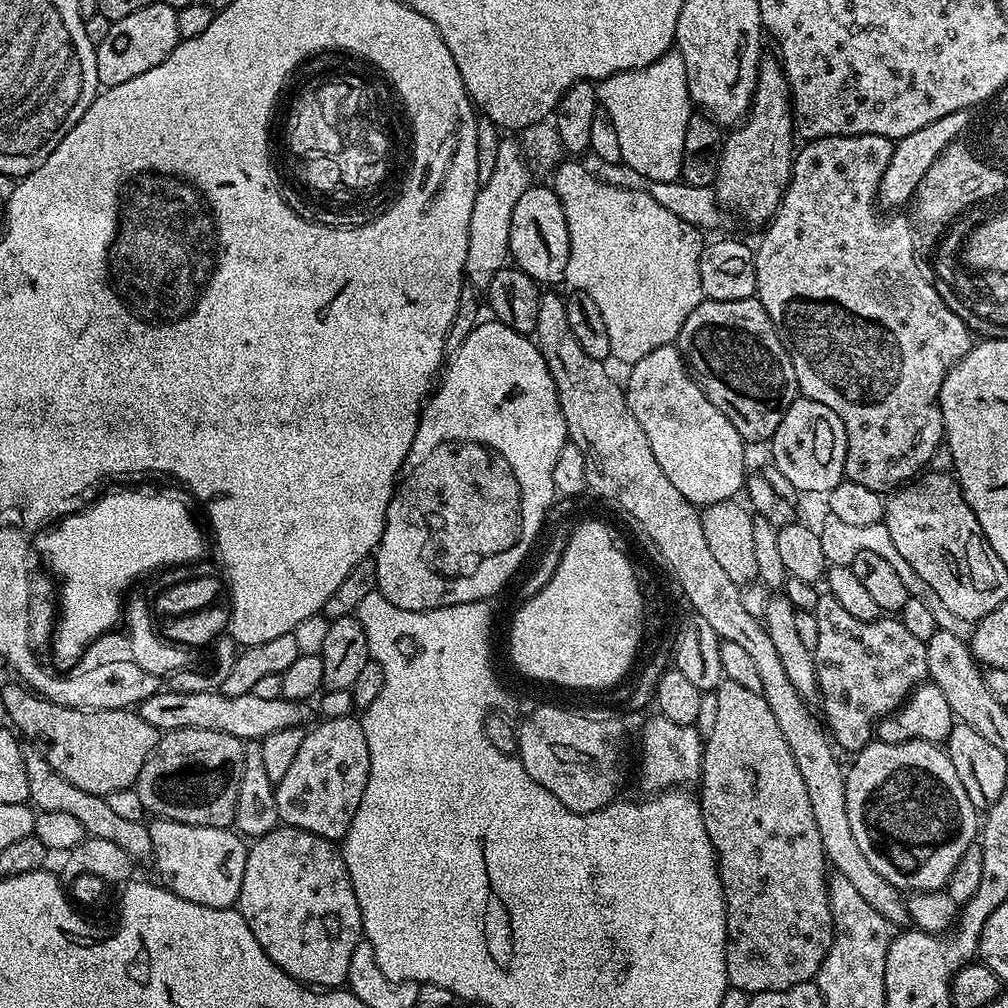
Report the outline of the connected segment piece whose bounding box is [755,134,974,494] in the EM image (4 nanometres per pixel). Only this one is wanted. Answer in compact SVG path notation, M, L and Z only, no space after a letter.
M858 134L857 136L827 136L817 140L809 140L805 148L795 153L792 161L792 177L788 183L786 194L772 215L770 223L763 229L764 241L755 249L756 283L755 299L762 302L766 314L770 314L770 322L774 322L776 333L784 349L790 354L790 362L794 366L796 386L799 395L805 400L822 402L822 406L830 406L838 418L846 426L848 449L846 450L846 466L844 475L849 480L858 482L858 486L866 486L866 490L874 490L881 494L909 483L917 474L929 467L931 456L944 440L944 423L940 413L940 391L949 368L967 354L974 343L974 336L958 315L954 314L946 302L939 296L935 283L924 277L920 269L921 257L915 246L911 245L911 236L904 220L892 222L889 218L879 216L878 186L882 182L882 174L886 174L886 166L892 157L893 141L878 134Z

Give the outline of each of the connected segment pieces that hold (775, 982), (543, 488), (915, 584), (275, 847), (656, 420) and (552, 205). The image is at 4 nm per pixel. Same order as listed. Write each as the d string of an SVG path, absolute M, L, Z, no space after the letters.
M721 680L714 690L716 696L716 721L712 729L706 732L702 744L700 758L700 813L702 822L706 822L706 834L710 834L710 842L716 847L716 866L720 869L720 885L724 891L724 909L726 910L726 926L728 927L728 945L726 946L726 970L728 982L733 989L741 988L747 994L757 992L777 992L790 986L807 984L815 981L818 970L826 958L832 945L832 911L828 897L830 865L824 855L822 838L818 835L818 822L814 822L814 810L810 806L810 794L806 794L806 782L802 782L802 773L798 770L798 762L794 762L794 754L790 754L790 746L786 746L786 738L782 738L782 729L778 727L778 718L766 706L766 698L759 692L746 690L746 686L738 686L733 680Z
M499 322L491 323L477 323L476 329L466 338L466 342L462 342L457 352L451 353L446 371L443 373L444 381L441 382L440 389L438 384L425 403L420 414L418 430L414 434L414 442L410 446L410 454L406 454L400 467L396 491L392 493L392 501L386 514L384 533L374 555L377 589L390 603L402 610L425 612L431 608L469 604L475 600L487 601L488 596L494 595L519 570L520 563L527 558L528 551L531 550L532 543L540 532L540 527L543 524L545 526L546 517L558 496L554 486L554 462L558 462L558 454L562 454L562 446L569 443L569 438L566 418L562 418L558 402L556 383L542 358L539 347L525 333L516 332L510 326Z
M829 512L825 513L824 516L822 524L818 526L820 534L819 542L822 545L824 559L829 565L846 565L851 567L855 555L865 550L873 551L874 554L881 555L881 557L885 559L886 562L890 562L890 566L897 571L898 578L901 579L906 587L908 597L920 599L921 603L924 603L924 606L928 608L929 613L934 617L937 628L947 630L950 634L957 635L958 638L962 638L963 640L969 641L971 639L974 627L973 621L961 618L958 614L951 613L951 611L947 609L942 598L935 593L935 589L932 589L931 585L927 584L927 581L919 577L919 575L915 573L914 566L911 566L910 562L907 562L906 558L899 553L883 521L874 523L873 525L857 526L851 525L850 522L845 522L842 518L838 518L837 515Z
M277 826L273 832L253 839L246 858L238 910L242 918L246 918L246 926L250 926L262 950L266 950L283 972L289 972L301 984L336 990L347 981L350 956L362 940L364 923L344 853L333 841L287 826Z
M658 346L658 350L650 350L646 358L631 365L627 372L628 409L638 418L654 458L662 466L662 474L674 482L678 494L697 506L739 497L746 484L746 441L734 430L730 418L706 398L690 375L679 347Z
M529 186L526 194L514 202L514 214L510 214L508 255L511 263L521 268L537 285L556 286L564 280L566 262L570 258L570 234L566 214L551 186Z

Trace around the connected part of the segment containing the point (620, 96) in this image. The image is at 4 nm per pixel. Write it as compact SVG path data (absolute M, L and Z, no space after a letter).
M669 50L650 66L619 72L596 84L596 98L618 130L621 161L654 182L681 179L687 123L694 113L688 93L686 67L676 50Z

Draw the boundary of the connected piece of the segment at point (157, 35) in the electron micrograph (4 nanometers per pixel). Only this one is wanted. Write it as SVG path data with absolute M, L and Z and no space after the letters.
M158 2L154 6L146 6L146 10L129 14L126 18L113 20L106 38L102 38L102 42L96 45L100 88L122 86L122 82L130 82L130 78L138 78L138 74L154 70L154 66L166 59L180 41L176 9L167 2Z

